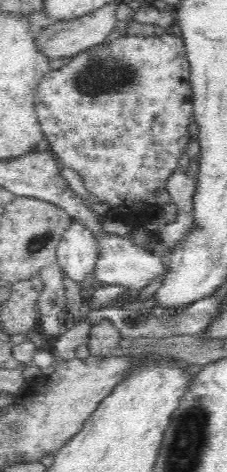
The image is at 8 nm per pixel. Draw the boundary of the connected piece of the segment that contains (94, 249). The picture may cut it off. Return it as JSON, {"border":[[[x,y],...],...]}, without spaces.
{"border":[[[77,219],[62,235],[57,247],[57,264],[68,279],[81,284],[95,276],[95,265],[99,256],[99,245],[94,234]]]}

